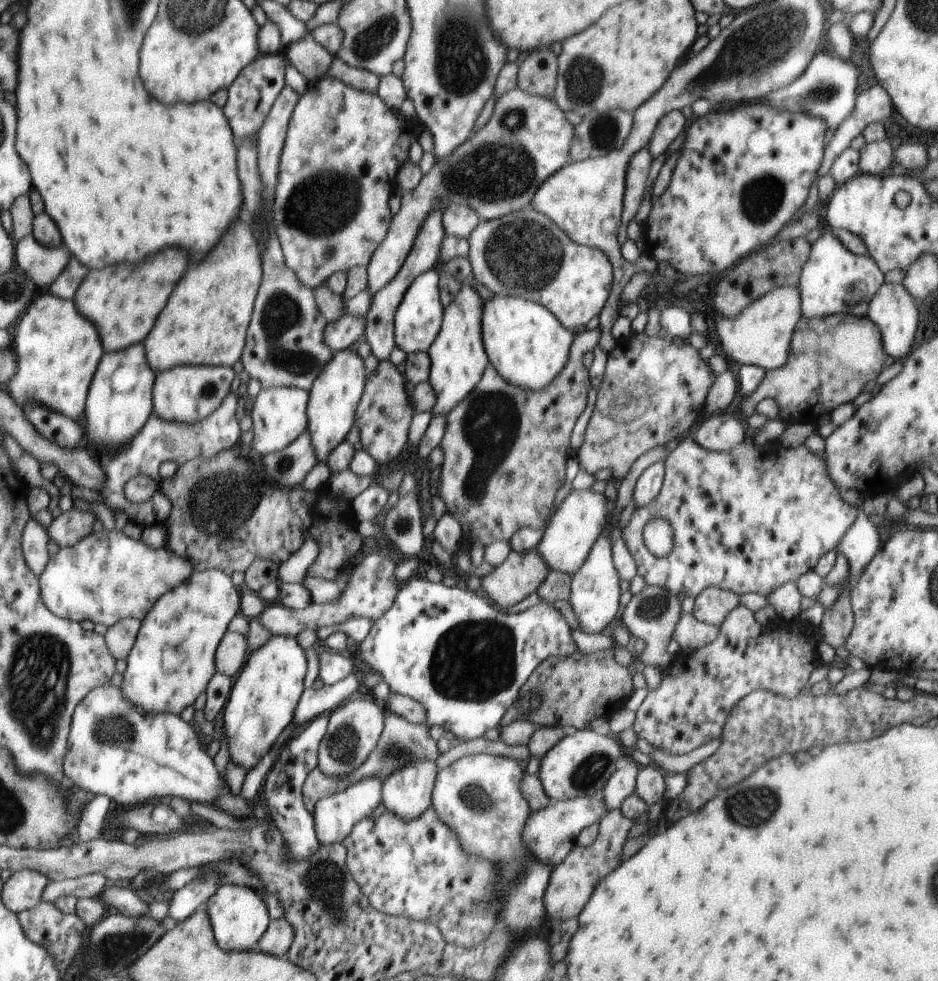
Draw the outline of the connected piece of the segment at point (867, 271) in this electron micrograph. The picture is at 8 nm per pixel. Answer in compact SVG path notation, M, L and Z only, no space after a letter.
M828 230L811 244L811 251L799 276L801 311L808 318L825 317L834 313L850 313L864 317L873 294L885 282L885 274L874 259L850 252L844 243Z

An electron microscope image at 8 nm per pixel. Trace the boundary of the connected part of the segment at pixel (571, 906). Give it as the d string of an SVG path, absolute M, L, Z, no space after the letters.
M621 809L608 811L599 824L599 833L594 842L587 847L581 847L577 844L568 853L568 856L553 868L543 896L548 918L557 921L577 920L582 909L593 895L597 884L618 867L618 862L622 856L622 846L629 838L628 832L639 821L627 819L621 813Z

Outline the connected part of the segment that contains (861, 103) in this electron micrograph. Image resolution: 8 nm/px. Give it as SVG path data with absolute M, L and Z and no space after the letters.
M879 83L870 87L856 97L854 110L849 118L837 128L827 148L823 152L823 159L816 172L814 182L810 186L807 197L819 195L818 182L826 173L836 157L854 140L870 123L884 124L895 110L892 99L884 87Z

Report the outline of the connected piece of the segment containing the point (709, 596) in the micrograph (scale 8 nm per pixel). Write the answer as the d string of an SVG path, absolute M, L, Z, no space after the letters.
M708 587L695 598L692 614L698 622L718 627L738 605L739 595L735 592L720 587Z

